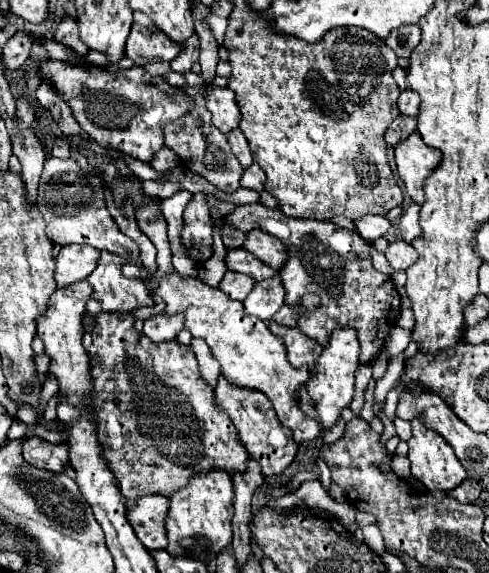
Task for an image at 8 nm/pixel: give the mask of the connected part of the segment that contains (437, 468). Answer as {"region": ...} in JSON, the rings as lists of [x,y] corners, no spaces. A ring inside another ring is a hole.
{"region":[[[415,417],[411,421],[411,425],[413,425],[413,437],[407,441],[407,445],[409,445],[407,457],[411,461],[411,475],[417,477],[429,491],[451,491],[451,489],[455,489],[467,477],[467,473],[459,465],[459,459],[451,451],[449,443],[443,441],[439,433],[427,429],[423,425],[421,417]]]}

